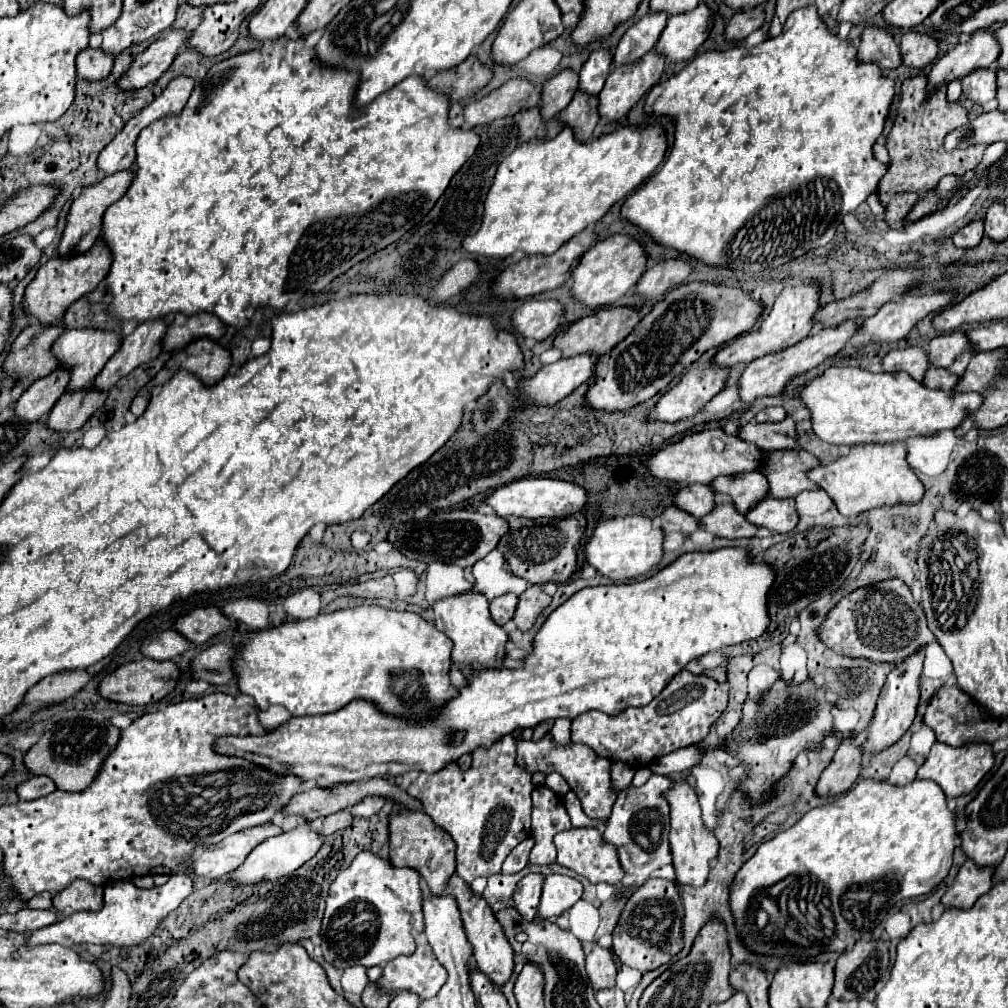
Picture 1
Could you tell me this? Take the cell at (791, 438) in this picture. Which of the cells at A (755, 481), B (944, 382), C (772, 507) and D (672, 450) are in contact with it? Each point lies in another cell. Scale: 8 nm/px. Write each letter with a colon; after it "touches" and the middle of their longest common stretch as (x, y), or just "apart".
A: apart
B: apart
C: apart
D: touches (751, 443)

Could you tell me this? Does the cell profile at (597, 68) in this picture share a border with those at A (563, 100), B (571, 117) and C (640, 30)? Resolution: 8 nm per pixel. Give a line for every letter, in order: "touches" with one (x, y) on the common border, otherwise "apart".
A: touches (578, 81)
B: touches (587, 94)
C: touches (611, 62)

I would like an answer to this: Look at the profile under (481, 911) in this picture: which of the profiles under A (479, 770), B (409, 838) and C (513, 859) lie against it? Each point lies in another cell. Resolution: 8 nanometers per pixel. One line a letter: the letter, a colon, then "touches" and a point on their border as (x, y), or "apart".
A: touches (461, 878)
B: touches (448, 882)
C: apart

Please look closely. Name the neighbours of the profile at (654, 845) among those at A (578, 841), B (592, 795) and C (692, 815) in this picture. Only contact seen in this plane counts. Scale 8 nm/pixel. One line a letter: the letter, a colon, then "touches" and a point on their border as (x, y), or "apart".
A: touches (616, 852)
B: touches (613, 805)
C: touches (669, 823)

